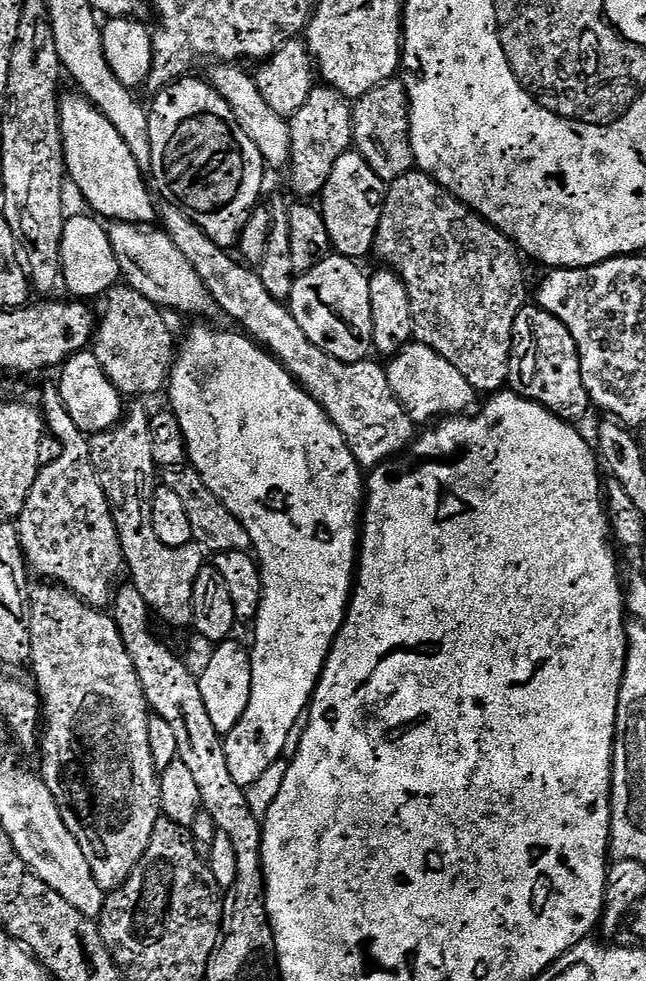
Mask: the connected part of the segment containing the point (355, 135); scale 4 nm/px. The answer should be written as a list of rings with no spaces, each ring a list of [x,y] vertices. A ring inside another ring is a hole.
[[[399,79],[384,81],[351,105],[352,141],[368,168],[383,182],[397,180],[413,171],[412,147],[408,142],[408,94]]]

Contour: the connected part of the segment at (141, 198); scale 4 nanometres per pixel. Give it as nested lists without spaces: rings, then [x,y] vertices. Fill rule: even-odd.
[[[75,95],[76,96],[68,96],[65,98],[65,100],[63,97],[63,99],[61,99],[58,104],[58,122],[60,118],[60,132],[62,135],[64,135],[64,148],[62,147],[62,155],[64,157],[64,166],[66,169],[67,179],[71,182],[73,180],[73,182],[76,183],[76,188],[81,192],[82,195],[84,195],[85,202],[88,203],[98,215],[105,216],[105,218],[108,219],[108,222],[138,224],[141,226],[151,225],[152,223],[150,222],[152,220],[152,216],[154,220],[154,217],[157,215],[158,208],[157,205],[152,205],[152,198],[148,194],[147,188],[144,186],[144,180],[146,184],[145,175],[142,173],[142,169],[138,166],[136,159],[130,154],[130,146],[126,146],[126,142],[118,134],[118,130],[114,130],[114,126],[109,122],[109,120],[107,120],[106,117],[104,117],[104,115],[100,113],[100,111],[98,111],[94,104],[91,104],[89,100],[87,100],[87,98],[85,98],[83,95]]]

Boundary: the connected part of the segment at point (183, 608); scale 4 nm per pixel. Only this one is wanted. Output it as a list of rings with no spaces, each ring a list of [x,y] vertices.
[[[129,502],[122,510],[120,519],[125,522],[123,533],[120,535],[120,551],[123,563],[132,576],[132,582],[137,592],[137,597],[146,602],[148,608],[153,612],[158,612],[159,616],[170,626],[174,628],[188,628],[192,623],[192,600],[196,591],[196,580],[204,564],[205,549],[201,543],[192,541],[184,547],[170,548],[162,546],[153,534],[151,527],[144,527],[142,530],[142,520],[146,510],[144,504],[140,502]]]

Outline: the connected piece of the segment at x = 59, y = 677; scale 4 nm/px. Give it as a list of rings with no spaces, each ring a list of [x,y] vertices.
[[[60,592],[46,593],[36,613],[27,617],[31,679],[42,709],[38,775],[50,790],[68,832],[74,834],[78,846],[82,846],[82,854],[86,854],[86,862],[90,862],[98,886],[107,894],[127,882],[150,842],[152,831],[162,819],[160,781],[151,758],[148,733],[150,709],[117,629],[114,626],[104,628],[97,609],[71,594]]]

